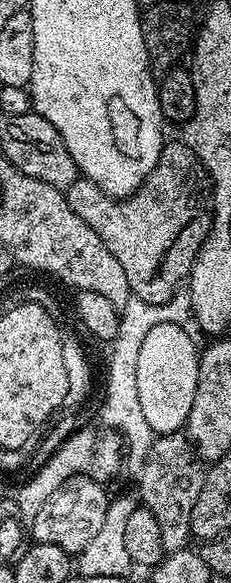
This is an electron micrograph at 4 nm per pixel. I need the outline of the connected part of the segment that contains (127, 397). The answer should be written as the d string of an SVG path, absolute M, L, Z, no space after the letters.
M177 291L166 303L160 305L146 303L142 299L129 296L128 301L121 306L120 310L118 335L105 346L105 397L100 407L100 417L105 428L120 434L125 443L127 460L129 457L134 465L140 465L148 456L154 434L139 402L137 379L139 348L142 347L147 332L160 323L173 322L175 325L184 325L192 316L192 304L187 292Z

